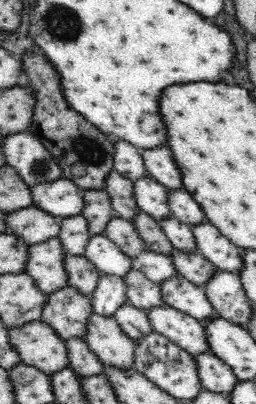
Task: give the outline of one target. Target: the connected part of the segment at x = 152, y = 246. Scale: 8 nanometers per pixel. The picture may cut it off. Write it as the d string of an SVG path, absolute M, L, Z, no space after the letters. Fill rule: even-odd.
M139 210L136 211L136 217L132 220L136 232L144 240L146 249L159 254L170 255L173 247L172 242L151 215Z

